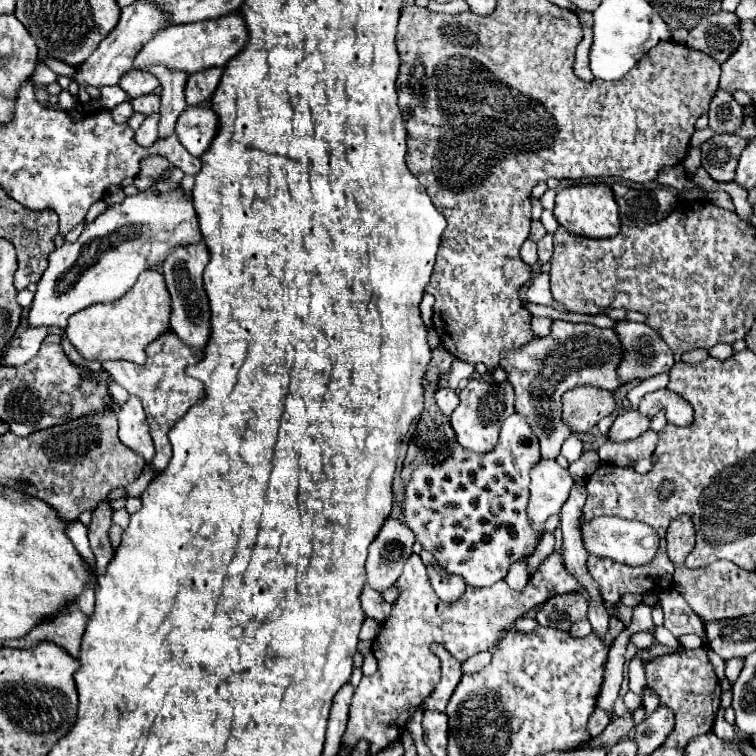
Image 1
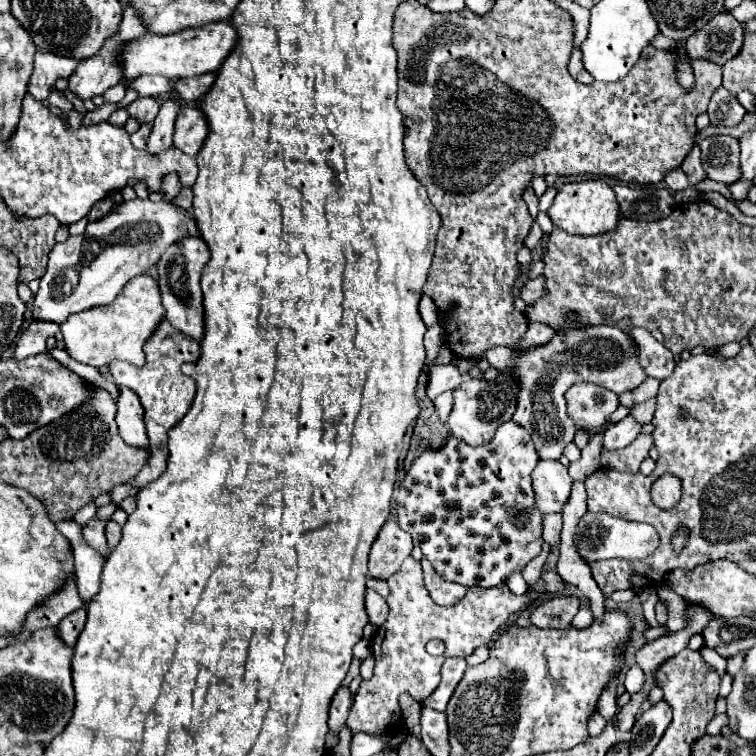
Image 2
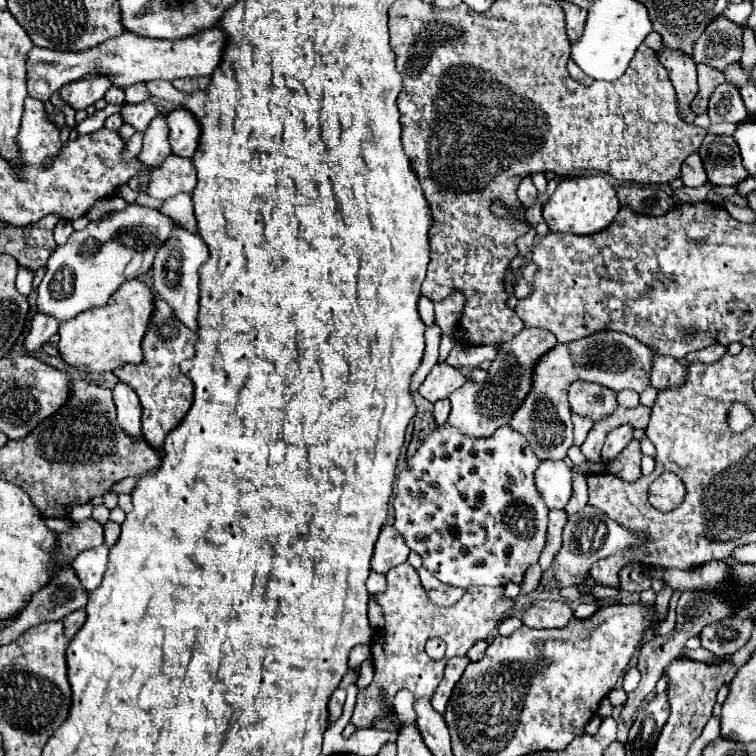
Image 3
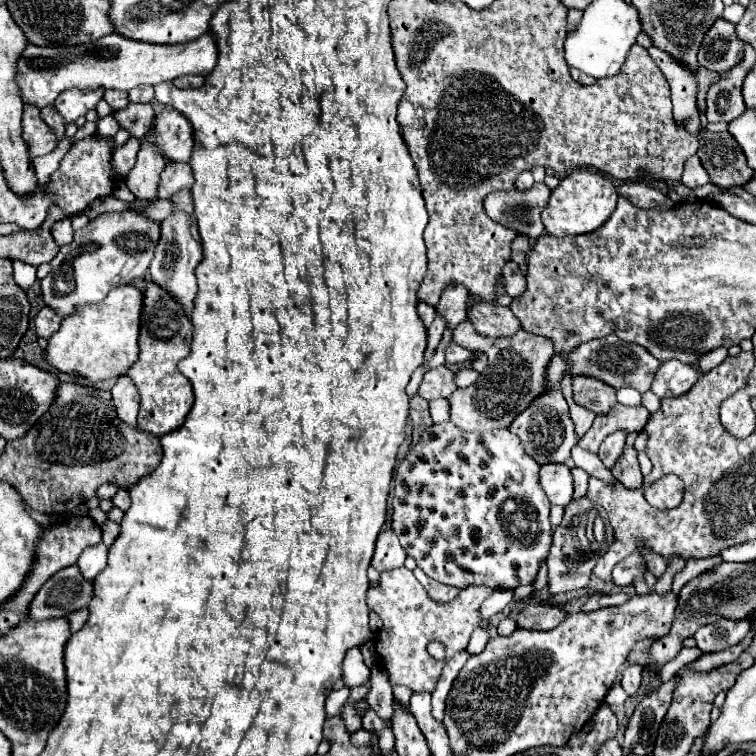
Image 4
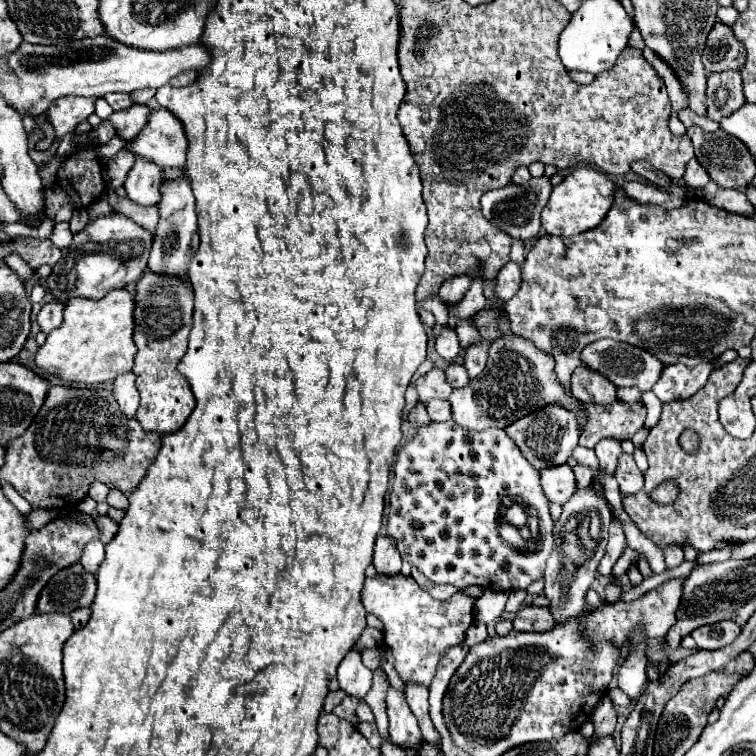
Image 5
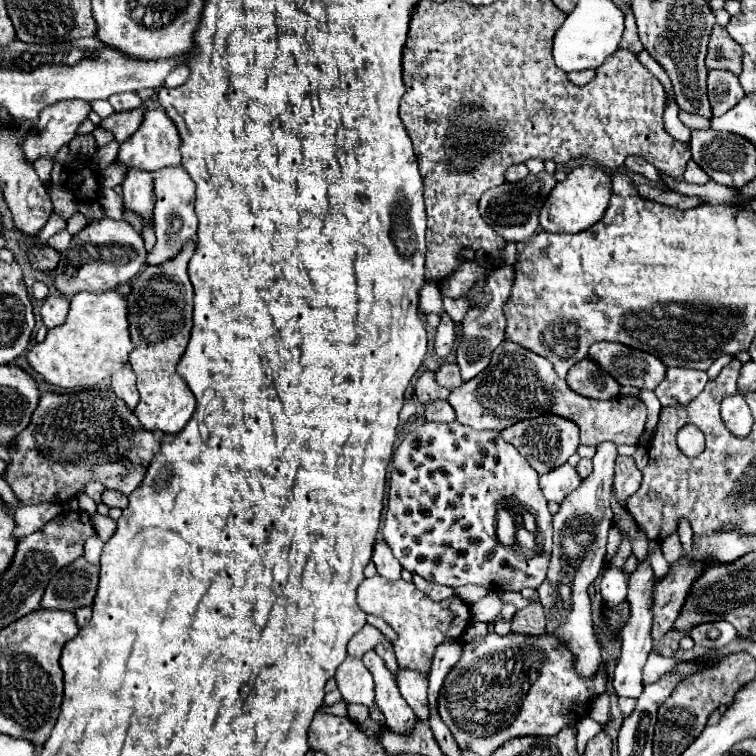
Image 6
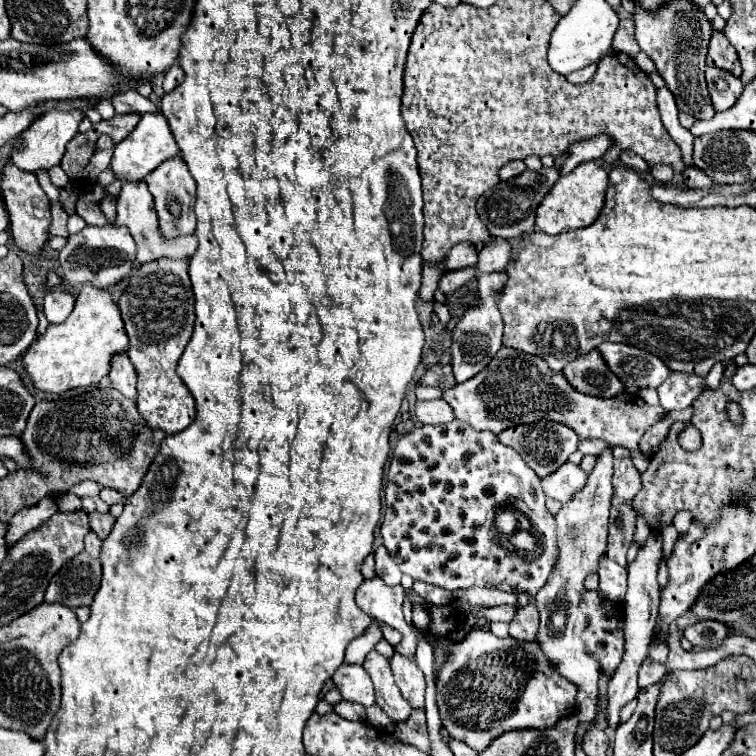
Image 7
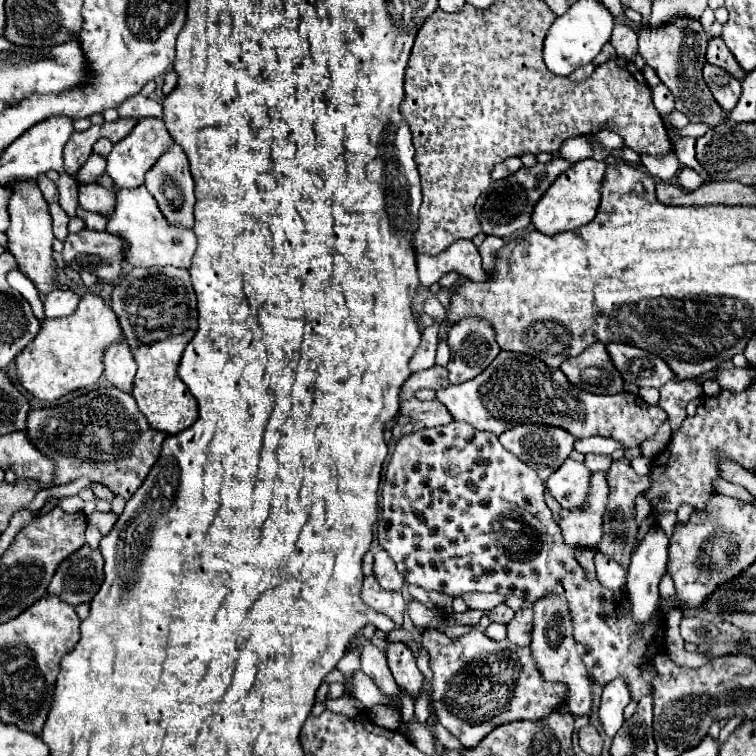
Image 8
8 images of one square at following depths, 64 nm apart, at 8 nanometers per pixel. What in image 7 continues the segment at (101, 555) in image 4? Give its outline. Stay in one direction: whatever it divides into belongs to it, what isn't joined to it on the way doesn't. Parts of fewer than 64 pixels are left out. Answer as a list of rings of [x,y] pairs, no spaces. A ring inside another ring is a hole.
[[[90,532],[86,536],[86,552],[90,556],[100,556],[100,548],[102,548],[102,540],[94,532]]]

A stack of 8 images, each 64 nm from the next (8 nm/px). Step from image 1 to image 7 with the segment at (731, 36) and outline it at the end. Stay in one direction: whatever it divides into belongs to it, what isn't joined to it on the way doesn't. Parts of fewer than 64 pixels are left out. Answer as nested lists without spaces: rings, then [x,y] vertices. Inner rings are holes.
[[[720,30],[712,32],[712,40],[710,40],[710,46],[708,46],[706,62],[708,62],[708,66],[716,66],[716,68],[732,72],[734,76],[742,74],[740,60],[736,60],[736,50],[728,44],[728,38]]]

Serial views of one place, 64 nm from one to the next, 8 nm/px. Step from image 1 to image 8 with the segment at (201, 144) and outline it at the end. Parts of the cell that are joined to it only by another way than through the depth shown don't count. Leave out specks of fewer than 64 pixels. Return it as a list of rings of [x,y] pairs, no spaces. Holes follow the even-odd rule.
[[[156,118],[138,120],[134,130],[124,140],[114,144],[112,152],[108,154],[106,174],[114,180],[118,190],[122,190],[122,188],[136,188],[136,186],[144,184],[144,174],[148,172],[148,168],[152,168],[152,164],[156,164],[156,160],[164,152],[168,152],[168,148],[172,144],[174,144],[174,140],[172,140],[172,136],[168,136],[168,130],[164,128],[164,120],[156,120]]]

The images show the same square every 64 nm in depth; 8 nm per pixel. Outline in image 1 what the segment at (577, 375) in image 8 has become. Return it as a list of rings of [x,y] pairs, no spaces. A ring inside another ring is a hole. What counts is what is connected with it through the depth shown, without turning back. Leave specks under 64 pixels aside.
[[[580,386],[562,396],[562,416],[572,432],[590,432],[604,416],[614,412],[614,398],[610,392],[594,386]]]

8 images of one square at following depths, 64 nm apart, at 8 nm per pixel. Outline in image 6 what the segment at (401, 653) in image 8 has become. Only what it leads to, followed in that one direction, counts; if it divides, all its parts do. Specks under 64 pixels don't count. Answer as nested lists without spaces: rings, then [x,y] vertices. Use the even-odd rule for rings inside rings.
[[[398,670],[398,688],[402,698],[416,714],[416,718],[420,718],[422,722],[428,722],[428,700],[426,700],[428,678],[412,670]]]

